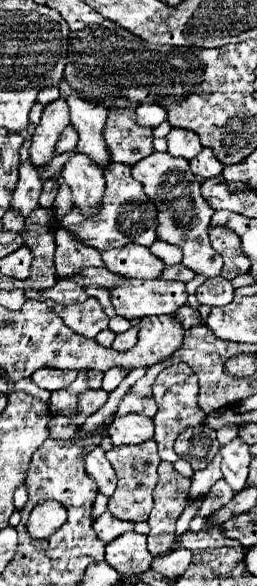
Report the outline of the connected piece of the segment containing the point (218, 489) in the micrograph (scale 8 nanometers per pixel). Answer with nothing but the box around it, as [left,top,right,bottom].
[191,478,234,529]

